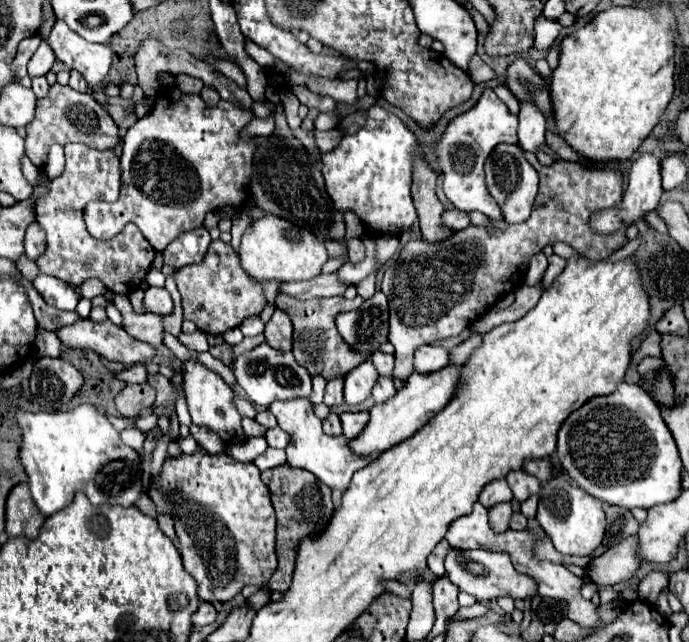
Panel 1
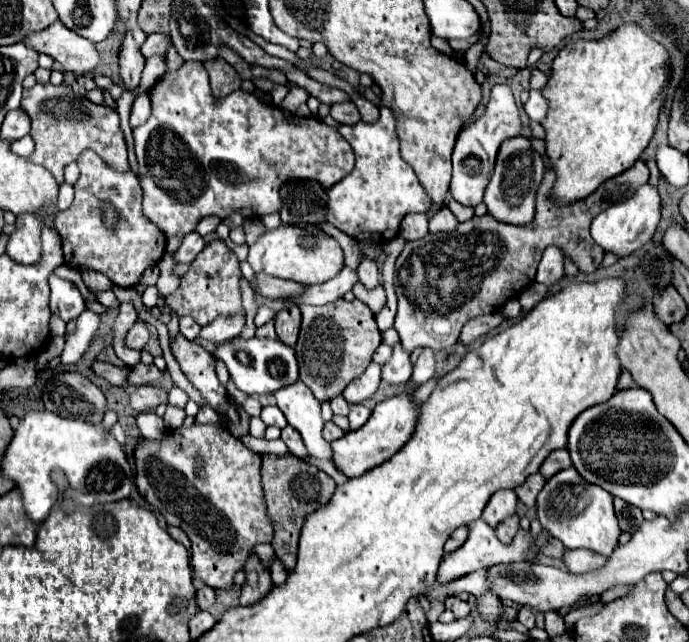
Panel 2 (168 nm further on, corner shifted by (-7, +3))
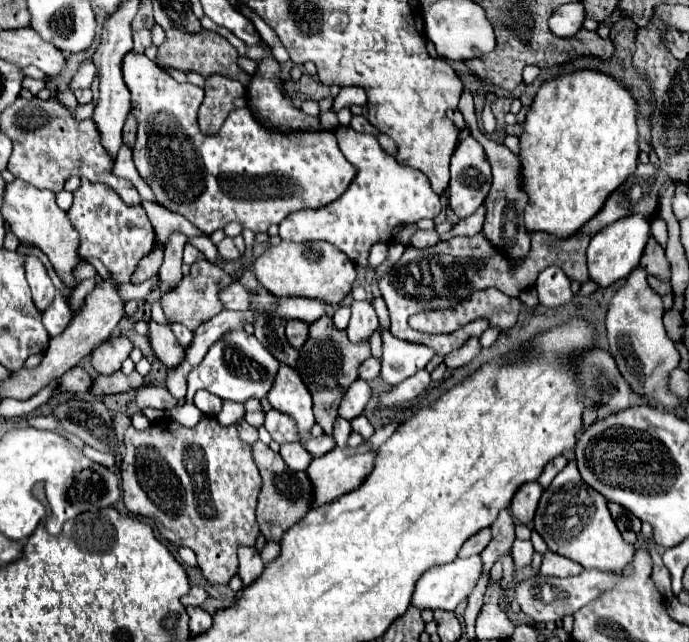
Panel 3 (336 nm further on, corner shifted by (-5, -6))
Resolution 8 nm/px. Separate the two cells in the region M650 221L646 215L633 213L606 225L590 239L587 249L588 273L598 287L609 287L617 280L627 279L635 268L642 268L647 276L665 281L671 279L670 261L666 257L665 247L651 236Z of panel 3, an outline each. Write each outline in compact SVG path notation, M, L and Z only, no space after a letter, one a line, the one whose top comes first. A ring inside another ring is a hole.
M633 213L606 225L590 239L587 249L588 273L598 287L609 287L617 280L627 279L632 270L639 268L642 253L651 236L650 221L646 215Z
M650 236L646 243L639 268L642 268L647 276L654 276L665 281L671 279L670 261L666 257L665 247L655 240L654 236Z

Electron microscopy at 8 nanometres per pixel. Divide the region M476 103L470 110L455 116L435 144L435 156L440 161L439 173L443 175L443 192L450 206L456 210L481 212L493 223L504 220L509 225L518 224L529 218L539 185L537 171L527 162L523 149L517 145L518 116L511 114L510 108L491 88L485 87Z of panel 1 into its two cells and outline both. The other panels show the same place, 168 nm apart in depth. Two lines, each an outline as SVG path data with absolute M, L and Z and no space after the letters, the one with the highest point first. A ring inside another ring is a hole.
M485 87L479 100L477 100L475 106L470 110L455 116L451 122L449 122L447 129L443 132L441 139L435 144L435 156L440 161L440 170L443 176L443 192L447 197L451 207L462 212L481 212L488 216L493 223L501 222L504 220L503 213L501 211L500 204L494 200L491 196L489 189L487 188L485 179L486 174L484 172L484 162L489 156L489 153L493 151L495 146L502 143L512 143L517 145L517 131L518 131L518 116L511 114L510 108L505 105L502 100L495 95L493 89Z
M512 143L498 144L485 159L484 172L487 188L497 204L500 204L504 221L510 225L527 220L538 193L539 178L537 171L525 159L523 149Z

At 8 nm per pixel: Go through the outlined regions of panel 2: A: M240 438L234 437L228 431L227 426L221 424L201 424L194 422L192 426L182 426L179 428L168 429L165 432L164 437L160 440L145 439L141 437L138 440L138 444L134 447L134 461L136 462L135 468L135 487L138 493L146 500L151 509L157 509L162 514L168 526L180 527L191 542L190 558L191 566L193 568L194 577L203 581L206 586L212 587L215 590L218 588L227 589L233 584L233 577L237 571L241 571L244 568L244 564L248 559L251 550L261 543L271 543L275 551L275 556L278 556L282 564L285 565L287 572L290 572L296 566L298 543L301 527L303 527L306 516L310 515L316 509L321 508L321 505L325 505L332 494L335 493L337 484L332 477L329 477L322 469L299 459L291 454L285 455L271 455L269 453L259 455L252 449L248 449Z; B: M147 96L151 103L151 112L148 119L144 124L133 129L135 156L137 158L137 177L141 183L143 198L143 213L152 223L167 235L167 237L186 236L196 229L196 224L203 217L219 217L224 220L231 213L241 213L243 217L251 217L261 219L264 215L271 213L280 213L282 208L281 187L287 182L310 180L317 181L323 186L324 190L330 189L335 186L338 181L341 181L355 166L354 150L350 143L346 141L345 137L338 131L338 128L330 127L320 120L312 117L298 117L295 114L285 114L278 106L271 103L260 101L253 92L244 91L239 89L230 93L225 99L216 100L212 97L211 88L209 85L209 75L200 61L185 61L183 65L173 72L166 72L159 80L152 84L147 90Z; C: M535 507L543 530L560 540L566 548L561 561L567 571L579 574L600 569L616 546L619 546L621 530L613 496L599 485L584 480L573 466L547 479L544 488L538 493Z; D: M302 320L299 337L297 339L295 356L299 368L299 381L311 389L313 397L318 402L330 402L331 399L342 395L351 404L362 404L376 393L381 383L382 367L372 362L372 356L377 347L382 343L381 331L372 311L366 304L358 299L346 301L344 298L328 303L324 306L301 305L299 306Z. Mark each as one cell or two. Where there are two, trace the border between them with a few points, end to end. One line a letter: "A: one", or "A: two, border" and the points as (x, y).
A: two, border (261, 455), (260, 481), (264, 508), (272, 528), (271, 542)
B: one
C: two, border (566, 548), (585, 547), (606, 558)
D: two, border (371, 361), (356, 377), (341, 394)

